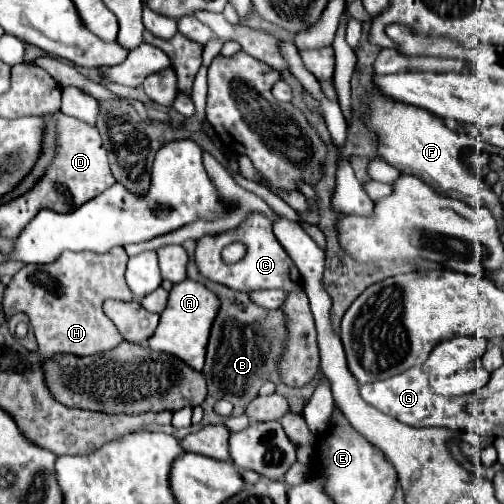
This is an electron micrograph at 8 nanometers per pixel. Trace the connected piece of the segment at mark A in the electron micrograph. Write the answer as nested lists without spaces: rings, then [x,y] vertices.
[[[183,280],[171,288],[157,330],[145,344],[155,352],[173,354],[185,364],[189,364],[191,368],[201,370],[205,360],[205,348],[207,348],[207,332],[211,330],[211,318],[215,318],[217,308],[219,308],[219,298],[211,290],[207,290],[201,282]]]

